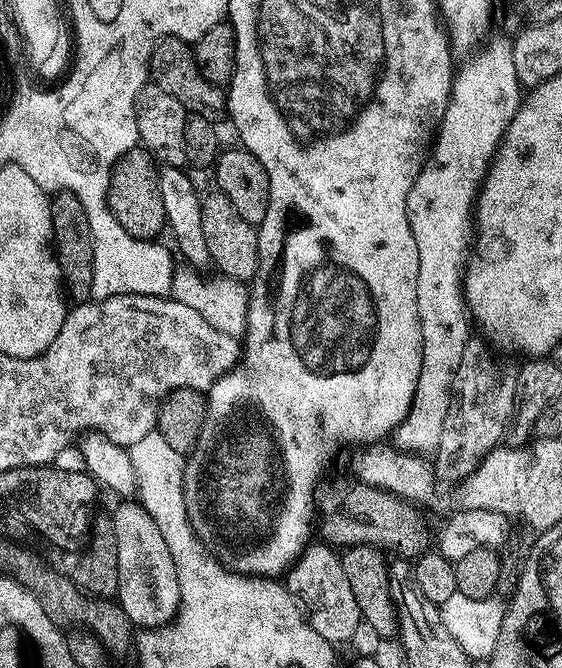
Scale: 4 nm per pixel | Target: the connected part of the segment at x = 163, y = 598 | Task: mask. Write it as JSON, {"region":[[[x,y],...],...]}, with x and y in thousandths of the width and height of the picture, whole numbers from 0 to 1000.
{"region":[[[214,751],[198,774],[203,805],[210,805],[210,883],[205,897],[217,913],[224,913],[237,936],[283,939],[311,922],[320,910],[317,853],[310,835],[302,835],[302,817],[295,817],[281,781],[274,781],[246,751]]]}

